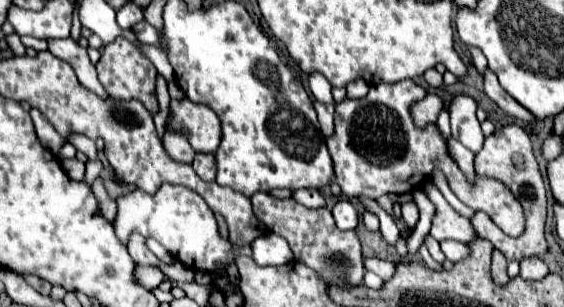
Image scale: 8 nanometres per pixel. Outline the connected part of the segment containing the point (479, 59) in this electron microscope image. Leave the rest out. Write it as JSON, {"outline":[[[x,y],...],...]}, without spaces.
{"outline":[[[469,47],[469,51],[471,51],[471,57],[473,57],[473,65],[475,65],[475,69],[477,69],[479,75],[483,77],[485,71],[487,71],[487,59],[485,59],[485,55],[483,55],[479,49],[473,49],[473,47]]]}

